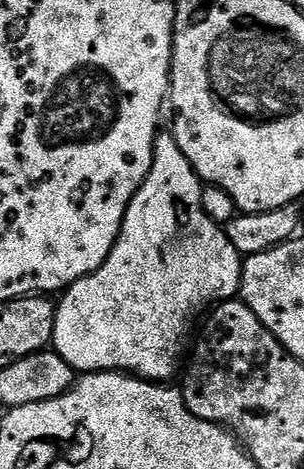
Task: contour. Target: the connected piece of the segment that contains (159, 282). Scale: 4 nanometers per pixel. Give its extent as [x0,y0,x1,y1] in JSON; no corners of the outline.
[52,131,243,383]

